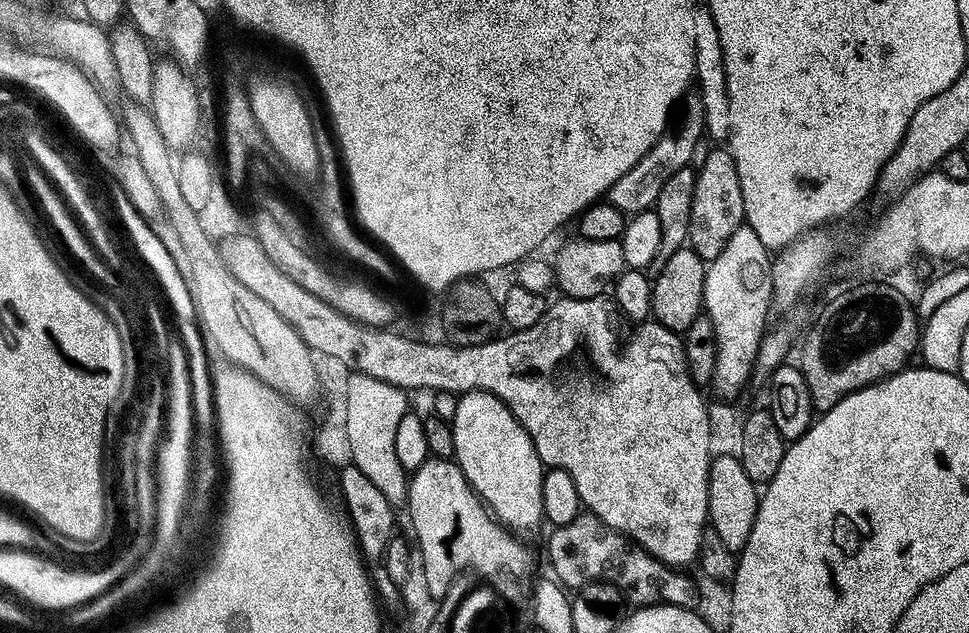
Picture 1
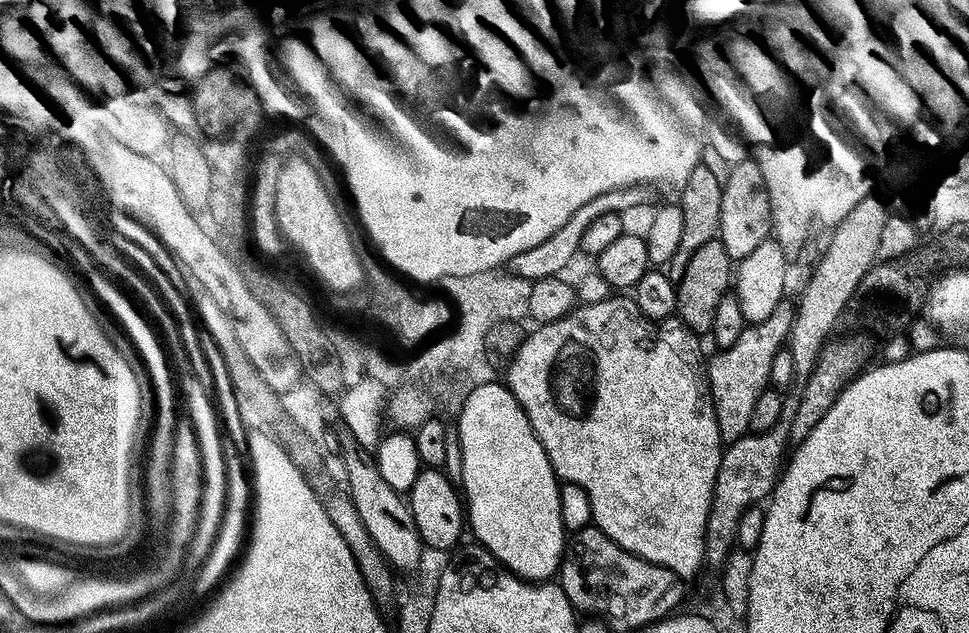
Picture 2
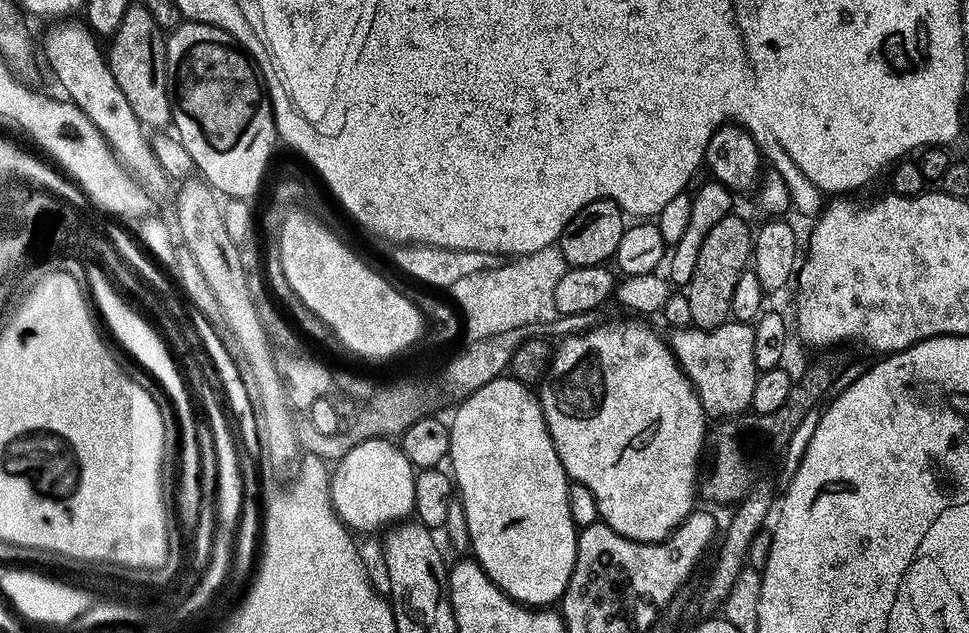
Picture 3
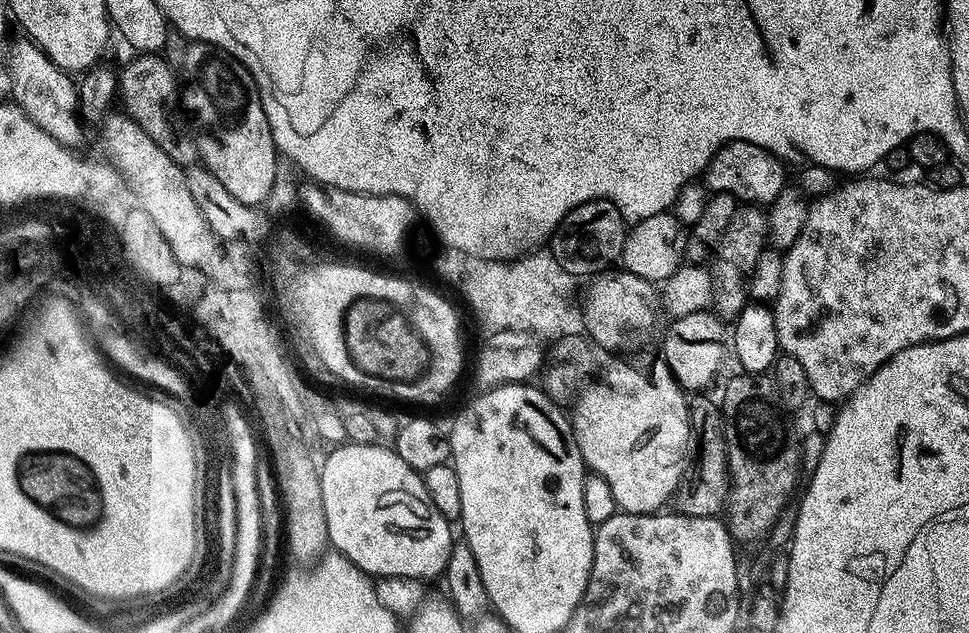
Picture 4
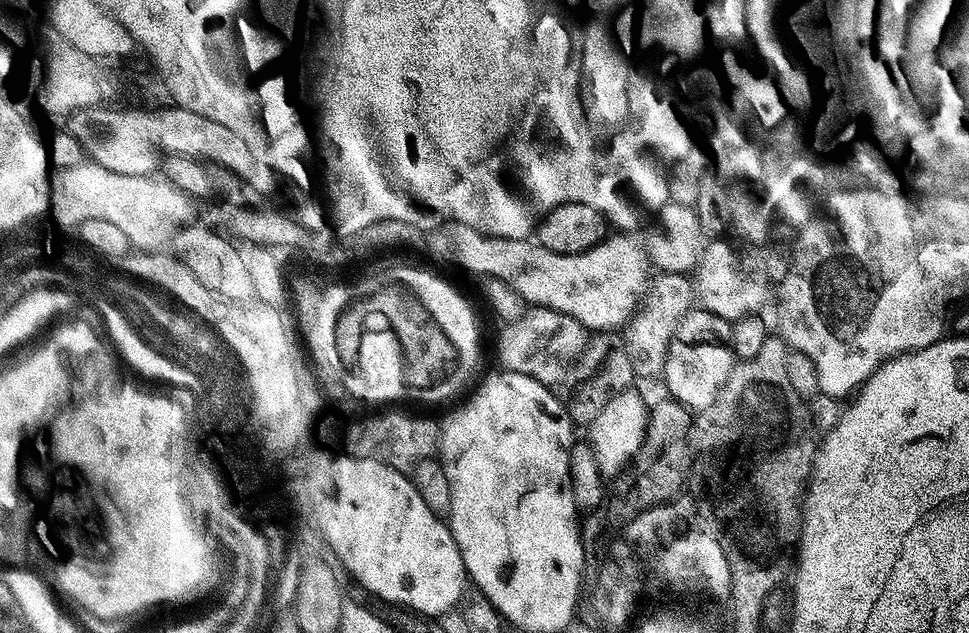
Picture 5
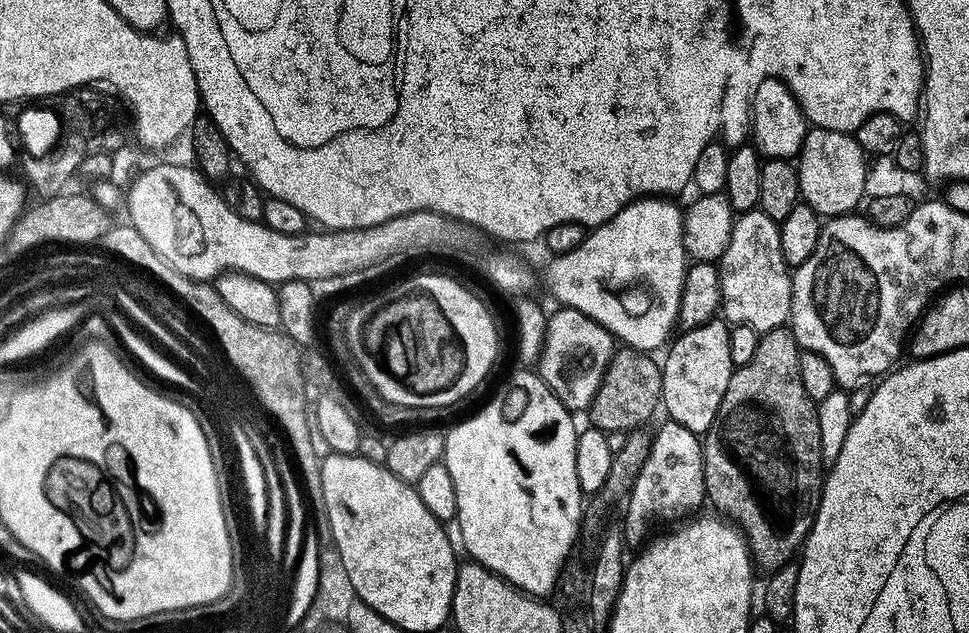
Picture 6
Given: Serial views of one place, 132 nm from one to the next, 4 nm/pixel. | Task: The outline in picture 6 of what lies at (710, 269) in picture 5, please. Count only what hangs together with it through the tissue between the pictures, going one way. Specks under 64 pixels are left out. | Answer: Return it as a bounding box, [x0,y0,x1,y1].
[721,212,792,334]

